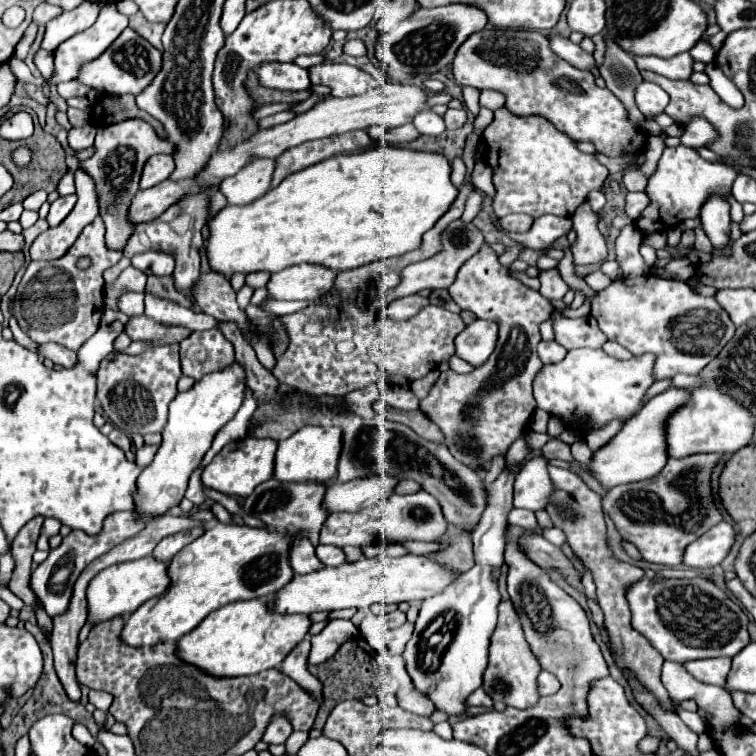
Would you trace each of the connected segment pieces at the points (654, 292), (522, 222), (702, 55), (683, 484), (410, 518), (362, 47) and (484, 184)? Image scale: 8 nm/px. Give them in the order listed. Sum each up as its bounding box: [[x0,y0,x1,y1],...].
[[592,274,734,380],[498,214,534,232],[689,39,716,64],[602,454,722,568],[320,490,446,548],[344,38,366,56],[472,161,496,197]]

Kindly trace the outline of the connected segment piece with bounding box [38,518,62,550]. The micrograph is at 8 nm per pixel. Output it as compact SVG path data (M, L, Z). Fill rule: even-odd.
M45 518L40 531L40 540L38 540L38 550L50 550L48 546L48 536L54 536L59 533L62 524L55 518Z

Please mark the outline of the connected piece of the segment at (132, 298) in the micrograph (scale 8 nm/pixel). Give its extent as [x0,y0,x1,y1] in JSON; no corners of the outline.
[118,292,144,316]

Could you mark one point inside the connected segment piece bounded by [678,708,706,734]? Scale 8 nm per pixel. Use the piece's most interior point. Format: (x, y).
(696, 723)

